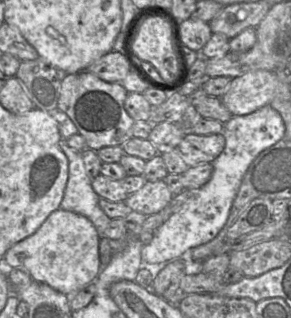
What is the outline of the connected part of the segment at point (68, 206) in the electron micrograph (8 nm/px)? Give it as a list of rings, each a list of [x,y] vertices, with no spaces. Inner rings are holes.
[[[60,140],[60,148],[69,162],[68,180],[60,208],[88,218],[100,237],[104,237],[111,219],[99,206],[100,197],[92,188],[92,179],[86,172],[81,151],[73,149]]]

